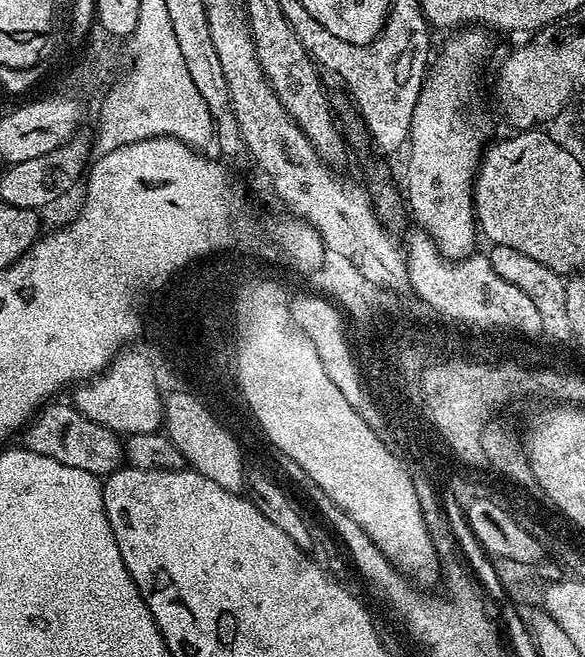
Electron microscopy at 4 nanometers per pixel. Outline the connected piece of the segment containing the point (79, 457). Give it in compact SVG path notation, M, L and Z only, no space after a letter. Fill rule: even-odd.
M49 403L36 413L31 424L23 429L22 440L23 447L31 450L34 456L49 456L54 458L57 464L65 464L66 466L74 466L80 472L89 472L101 478L107 478L111 472L116 471L122 464L122 440L117 433L111 432L105 424L94 422L90 418L86 418L71 403L55 404Z

